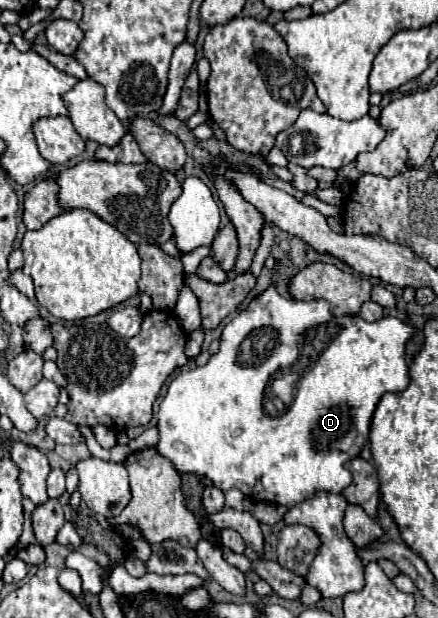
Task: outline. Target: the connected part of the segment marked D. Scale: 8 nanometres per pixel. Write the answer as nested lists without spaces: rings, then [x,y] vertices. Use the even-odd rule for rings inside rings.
[[[269,287],[223,327],[221,349],[207,365],[185,371],[171,381],[159,409],[157,451],[171,459],[179,473],[203,475],[221,491],[237,487],[251,501],[295,507],[317,491],[341,493],[351,483],[345,463],[357,457],[369,441],[369,423],[379,399],[409,385],[405,343],[413,333],[411,325],[395,317],[383,317],[373,323],[359,315],[335,317],[327,301],[293,301]],[[309,349],[315,357],[313,353],[307,357],[309,369],[295,383],[293,405],[279,417],[267,415],[263,411],[263,393],[269,379],[279,369],[293,367]]]

